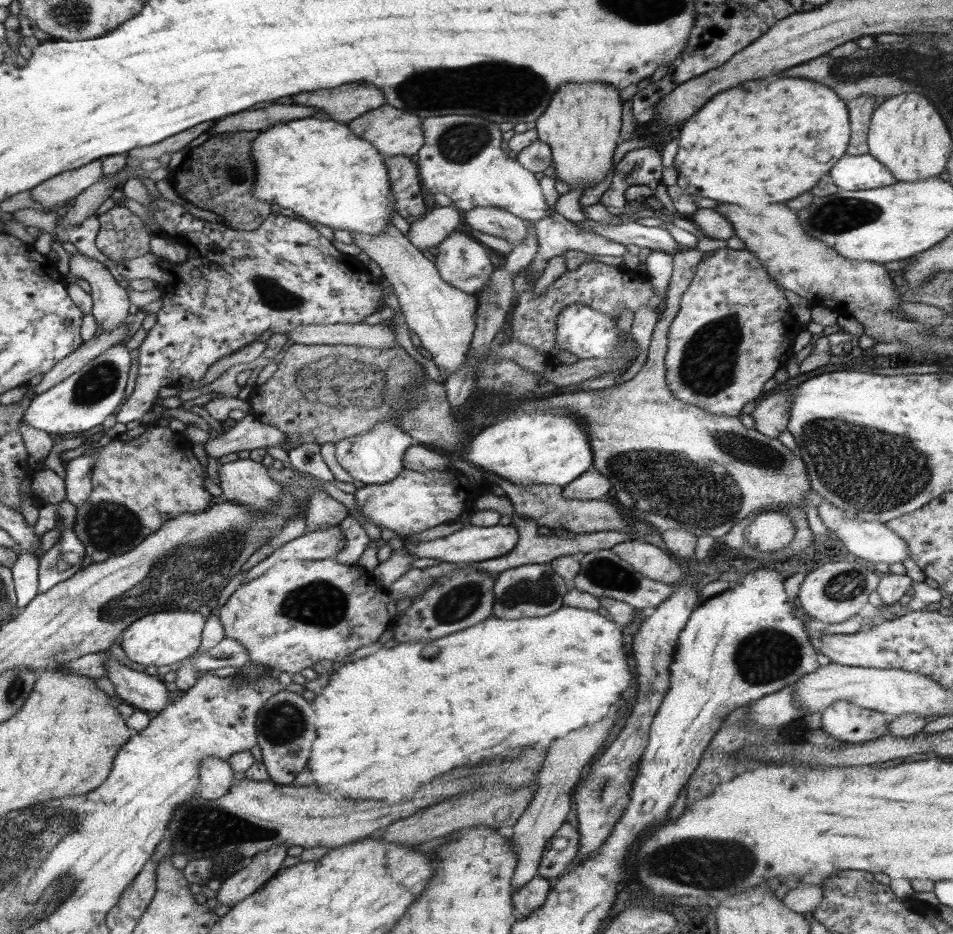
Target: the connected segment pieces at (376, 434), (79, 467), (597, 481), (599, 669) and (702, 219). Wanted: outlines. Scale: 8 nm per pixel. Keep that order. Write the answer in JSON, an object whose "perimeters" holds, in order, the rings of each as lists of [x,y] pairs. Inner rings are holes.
{"perimeters":[[[[417,364],[417,366],[419,366],[419,370],[409,376],[407,386],[405,386],[403,390],[399,388],[399,392],[395,394],[393,402],[391,402],[391,408],[389,408],[389,410],[391,410],[389,416],[385,416],[385,418],[383,418],[379,424],[375,424],[373,430],[369,430],[369,432],[365,432],[365,434],[361,434],[361,436],[351,436],[351,438],[347,438],[347,440],[341,440],[341,442],[333,444],[333,446],[335,446],[335,458],[337,458],[339,466],[341,466],[347,474],[351,474],[353,480],[363,482],[365,486],[367,486],[367,484],[385,484],[385,482],[397,478],[397,476],[401,474],[401,470],[403,470],[405,450],[417,444],[409,434],[401,432],[401,428],[399,428],[401,416],[403,416],[407,410],[413,410],[413,408],[417,408],[417,406],[423,402],[421,392],[425,392],[425,380],[429,380],[429,378],[427,378],[425,370],[421,368],[421,364]]],[[[79,456],[65,462],[63,466],[65,466],[65,500],[79,508],[79,504],[83,504],[89,492],[93,490],[91,486],[93,460],[89,456]]],[[[587,470],[585,474],[581,474],[577,480],[569,482],[561,496],[569,498],[569,500],[601,500],[603,496],[609,494],[611,482],[599,472],[599,470]]],[[[563,606],[549,616],[539,618],[521,618],[521,620],[499,620],[489,618],[481,624],[475,624],[473,628],[465,628],[463,632],[423,642],[423,644],[397,644],[393,648],[379,648],[371,656],[365,656],[363,660],[345,662],[335,670],[327,682],[327,686],[317,694],[309,696],[309,702],[313,706],[313,712],[317,716],[317,738],[313,740],[313,750],[307,762],[307,768],[313,774],[313,780],[317,786],[321,786],[323,792],[329,792],[331,796],[347,796],[347,798],[371,798],[371,800],[387,800],[387,802],[399,802],[403,796],[413,794],[421,784],[425,786],[431,778],[435,778],[441,772],[447,772],[455,766],[463,764],[475,764],[477,760],[485,756],[495,756],[503,748],[517,748],[517,746],[531,746],[539,740],[559,740],[569,730],[589,726],[597,720],[601,720],[607,714],[607,708],[619,700],[619,696],[629,688],[631,684],[631,672],[627,668],[627,654],[623,644],[621,626],[613,620],[607,620],[599,616],[597,612],[587,612],[583,608],[569,608]]],[[[699,208],[695,210],[693,216],[687,218],[685,222],[689,228],[693,228],[697,234],[707,236],[707,238],[717,238],[717,240],[729,240],[731,236],[735,236],[733,226],[729,224],[729,220],[721,214],[717,214],[711,208]]]]}

